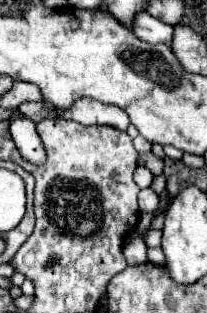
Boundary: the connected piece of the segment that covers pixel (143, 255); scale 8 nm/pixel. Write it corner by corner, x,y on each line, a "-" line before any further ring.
135,229
131,233
129,243
123,247
123,253
125,253
125,259
129,265
139,265
139,263
147,261
147,245
145,245
143,237
145,237
145,233
141,235
141,231

